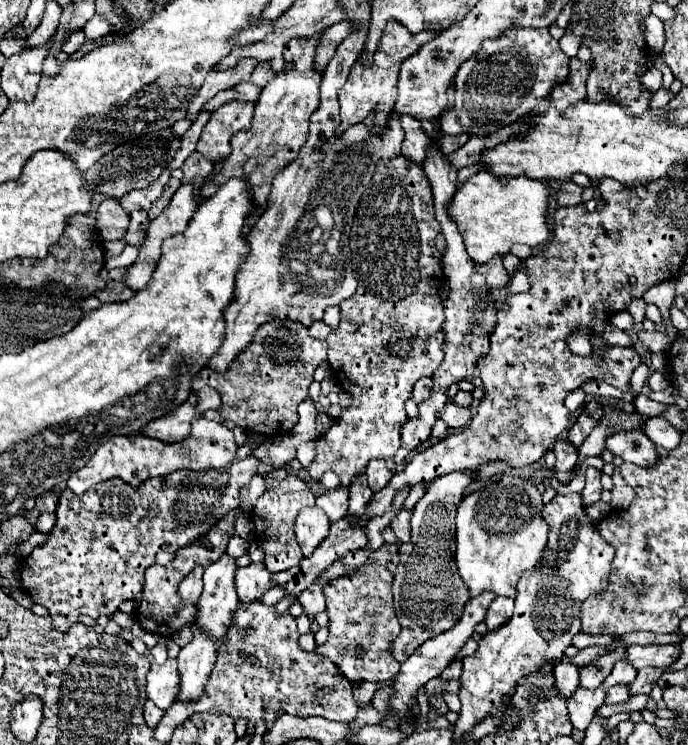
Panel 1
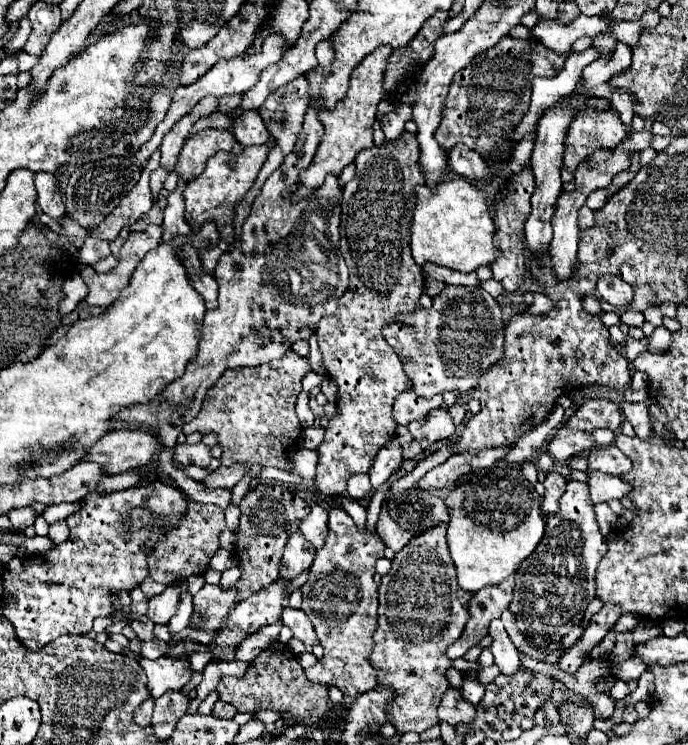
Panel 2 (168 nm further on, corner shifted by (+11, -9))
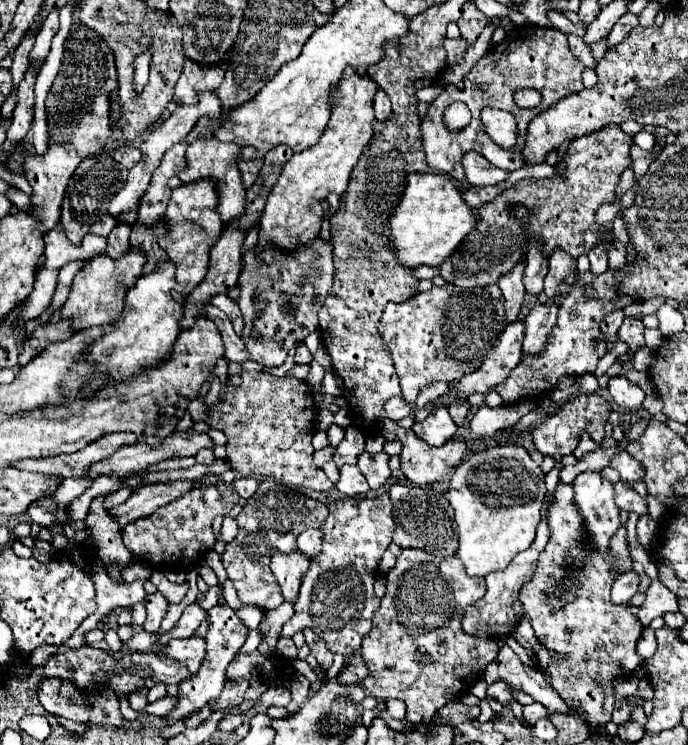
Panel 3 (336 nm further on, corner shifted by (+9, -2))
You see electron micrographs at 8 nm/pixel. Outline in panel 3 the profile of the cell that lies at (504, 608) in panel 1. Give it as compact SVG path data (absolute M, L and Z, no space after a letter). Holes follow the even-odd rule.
M502 646L498 656L498 668L500 668L500 676L504 680L508 680L514 688L530 694L536 702L544 704L548 714L554 714L554 710L562 710L568 712L568 706L562 698L558 698L558 694L544 682L542 672L536 668L528 668L520 662L520 658L512 652L512 648Z

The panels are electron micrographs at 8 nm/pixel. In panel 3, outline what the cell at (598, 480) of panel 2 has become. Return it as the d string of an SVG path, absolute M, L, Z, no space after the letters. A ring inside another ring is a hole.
M622 450L622 454L618 454L618 458L614 458L614 460L610 462L610 466L612 466L614 470L618 470L620 480L622 480L624 484L628 484L630 488L634 486L634 482L638 482L638 480L644 478L642 464L640 464L638 460L630 458L630 454L626 454L626 450Z

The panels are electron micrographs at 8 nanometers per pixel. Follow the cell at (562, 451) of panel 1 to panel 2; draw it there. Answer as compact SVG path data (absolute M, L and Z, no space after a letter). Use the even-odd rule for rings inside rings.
M548 473L546 475L546 481L544 481L544 487L546 487L546 493L544 493L544 501L542 501L542 517L550 517L552 513L556 513L556 509L560 509L558 505L558 499L562 497L564 489L566 489L566 479L558 473Z

